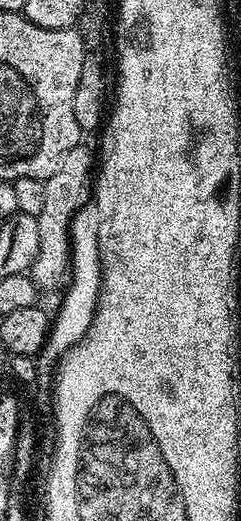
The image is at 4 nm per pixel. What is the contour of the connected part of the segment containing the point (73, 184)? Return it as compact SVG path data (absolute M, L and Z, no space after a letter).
M80 145L69 149L61 165L57 165L52 175L43 180L44 200L39 215L35 216L37 230L41 232L41 245L29 270L29 276L40 292L62 293L69 285L71 280L70 225L77 211L86 203L92 202L93 172L96 167L97 159L91 156L90 149L86 145Z

